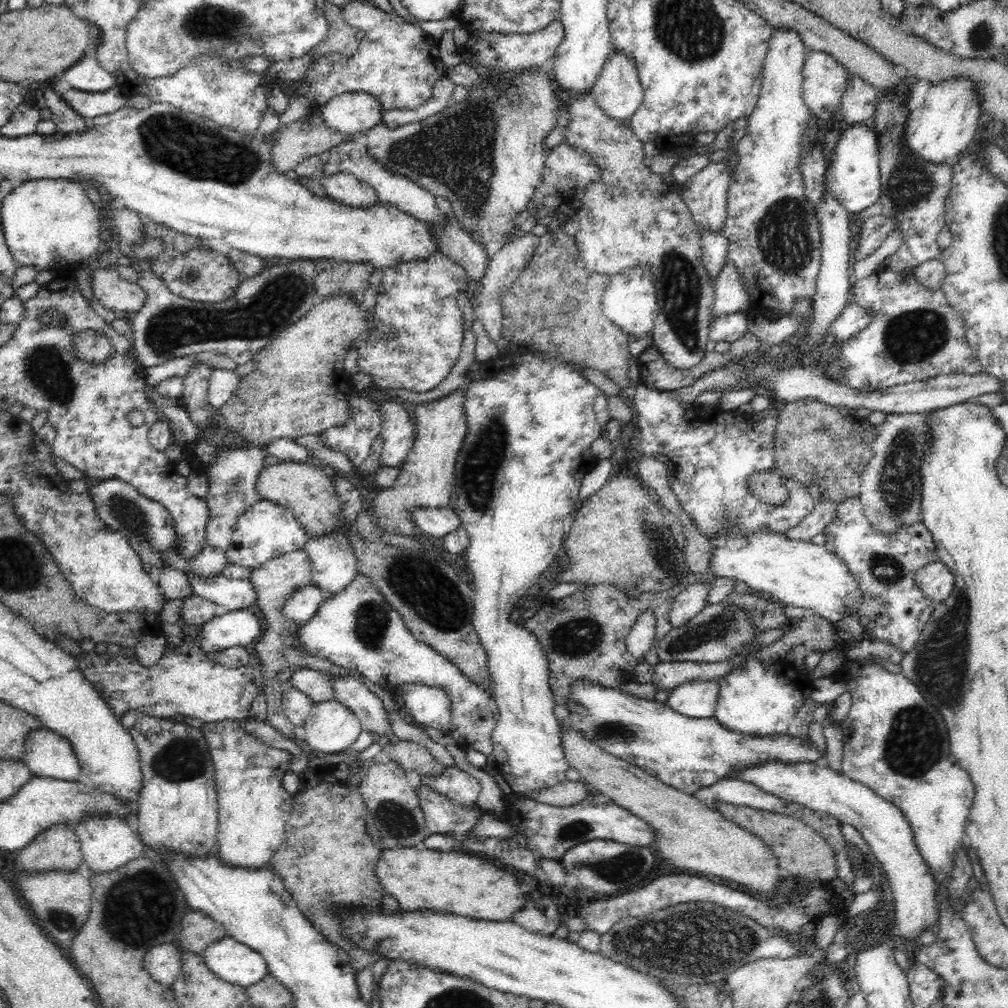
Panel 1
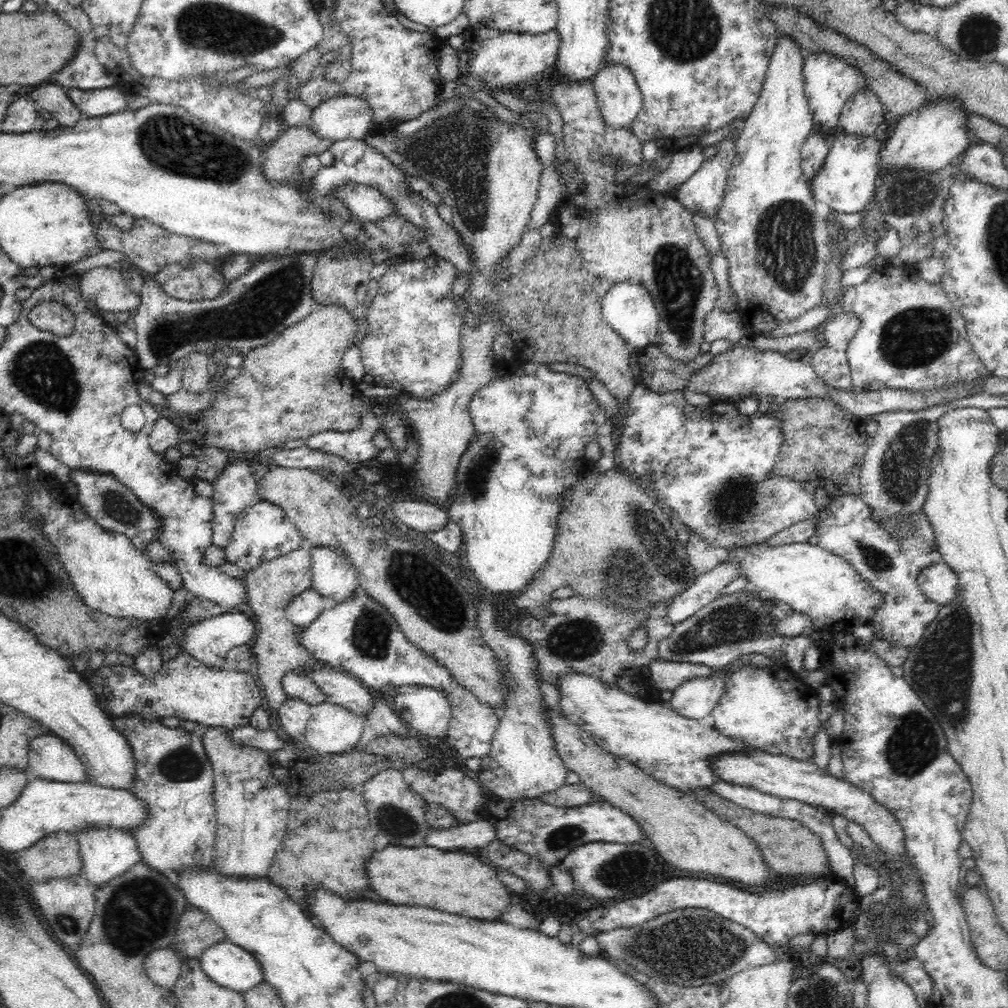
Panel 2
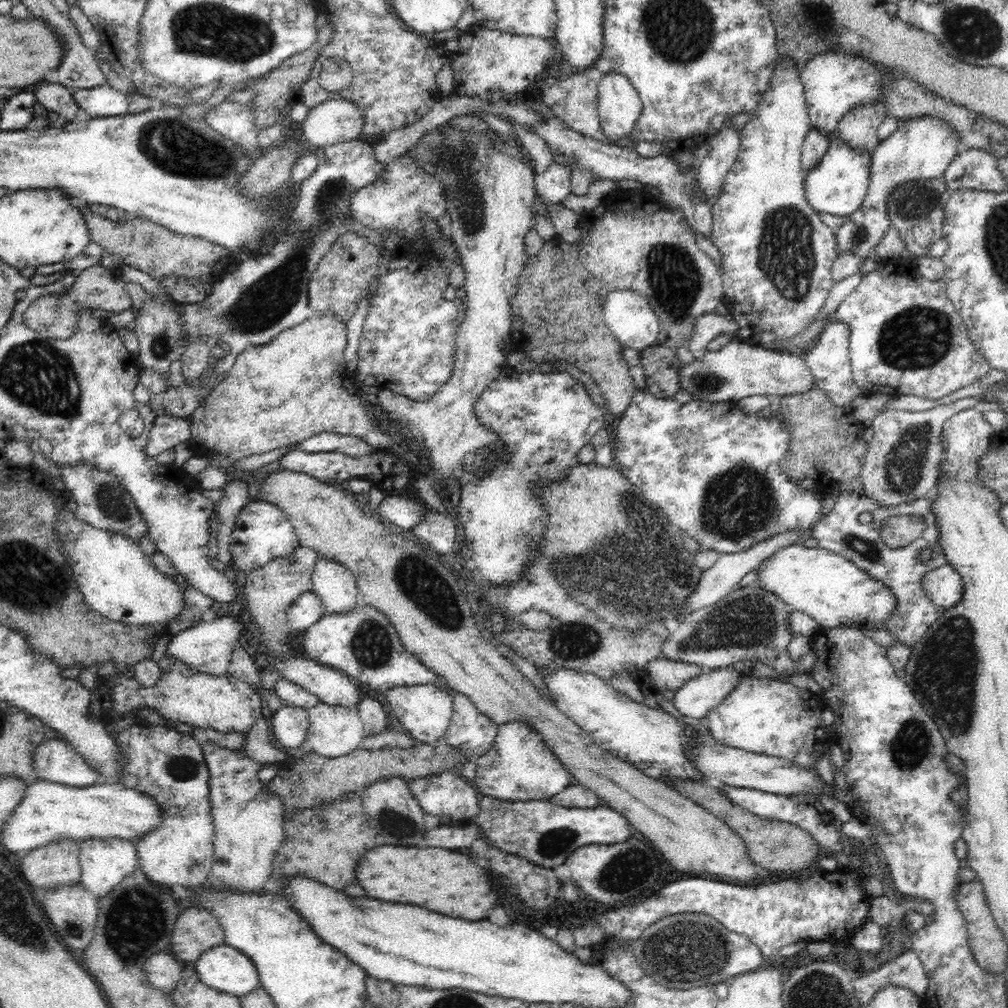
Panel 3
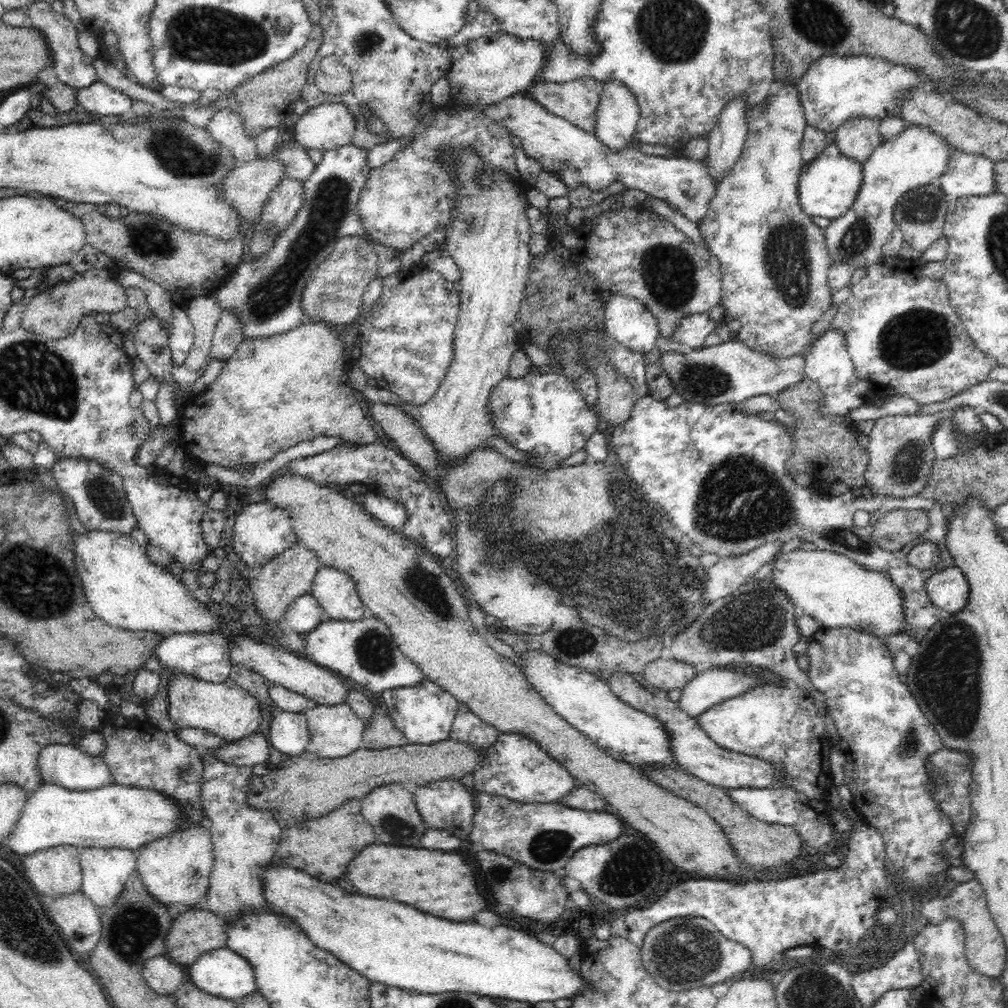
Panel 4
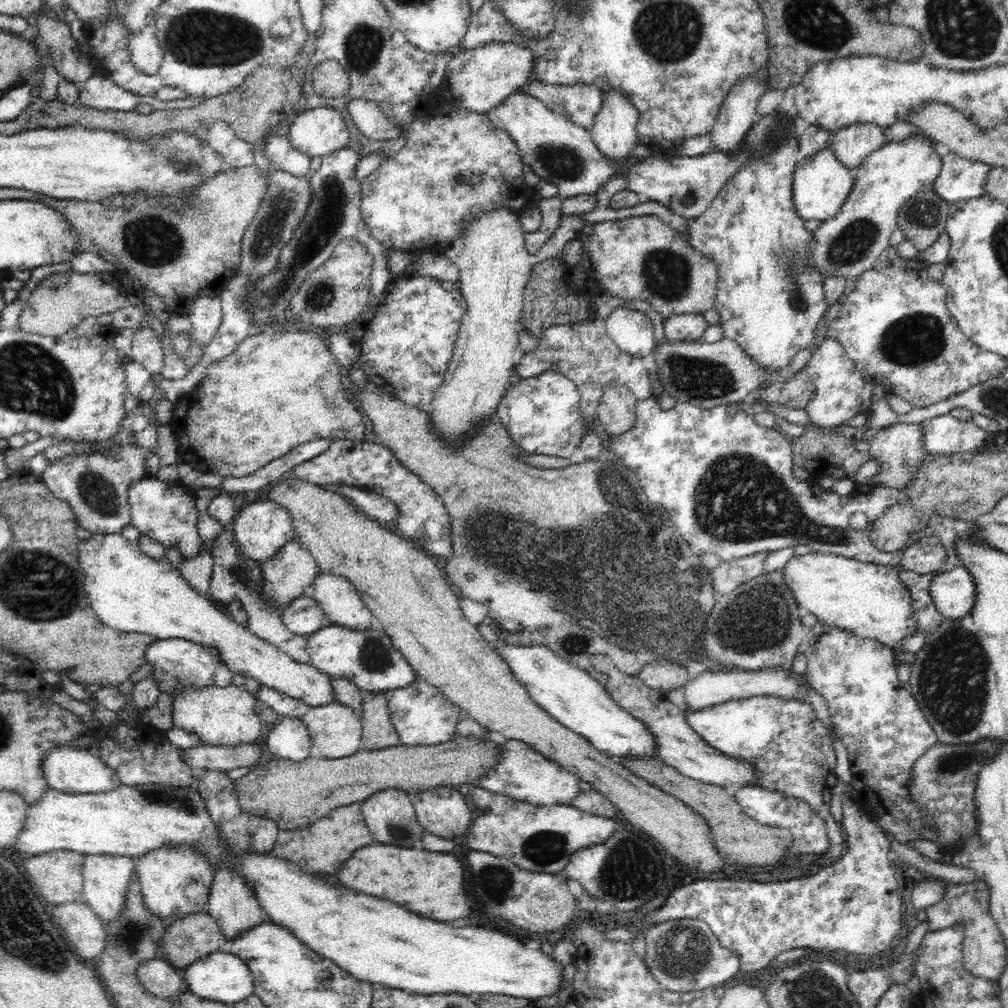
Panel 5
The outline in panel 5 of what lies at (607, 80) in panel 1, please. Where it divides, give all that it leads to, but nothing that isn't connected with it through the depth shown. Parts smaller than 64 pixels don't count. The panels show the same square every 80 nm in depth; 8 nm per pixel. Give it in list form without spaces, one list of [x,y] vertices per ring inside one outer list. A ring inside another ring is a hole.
[[[617,90],[603,93],[600,112],[595,116],[589,133],[597,149],[611,162],[628,158],[639,143],[637,125],[639,112],[630,98]]]

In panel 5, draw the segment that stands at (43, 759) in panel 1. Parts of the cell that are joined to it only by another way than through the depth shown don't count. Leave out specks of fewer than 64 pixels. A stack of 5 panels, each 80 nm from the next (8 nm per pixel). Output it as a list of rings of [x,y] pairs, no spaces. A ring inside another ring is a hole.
[[[58,746],[48,750],[46,758],[42,760],[42,771],[49,788],[64,794],[102,794],[110,792],[120,786],[120,777],[110,768],[97,752]]]

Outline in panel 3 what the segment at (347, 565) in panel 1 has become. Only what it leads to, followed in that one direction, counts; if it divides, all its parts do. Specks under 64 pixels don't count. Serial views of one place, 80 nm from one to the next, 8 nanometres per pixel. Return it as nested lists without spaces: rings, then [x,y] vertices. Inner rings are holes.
[[[318,556],[311,581],[311,591],[322,601],[325,614],[344,614],[361,604],[355,575],[339,562]]]

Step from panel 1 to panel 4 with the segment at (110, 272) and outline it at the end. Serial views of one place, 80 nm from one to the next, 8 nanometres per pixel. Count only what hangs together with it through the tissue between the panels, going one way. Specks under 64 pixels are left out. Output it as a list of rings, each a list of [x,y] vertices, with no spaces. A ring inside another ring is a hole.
[[[90,269],[77,273],[68,282],[41,288],[24,309],[21,326],[36,335],[58,340],[74,333],[86,314],[115,313],[126,307],[127,294],[118,279],[112,278],[108,269]]]

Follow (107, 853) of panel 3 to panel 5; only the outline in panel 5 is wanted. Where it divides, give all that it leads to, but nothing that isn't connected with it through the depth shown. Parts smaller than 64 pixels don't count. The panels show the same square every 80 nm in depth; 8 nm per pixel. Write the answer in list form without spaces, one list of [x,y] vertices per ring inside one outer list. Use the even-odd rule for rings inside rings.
[[[84,854],[82,902],[86,903],[100,921],[112,922],[123,916],[124,902],[128,893],[130,876],[135,872],[134,858],[110,856],[109,854]]]

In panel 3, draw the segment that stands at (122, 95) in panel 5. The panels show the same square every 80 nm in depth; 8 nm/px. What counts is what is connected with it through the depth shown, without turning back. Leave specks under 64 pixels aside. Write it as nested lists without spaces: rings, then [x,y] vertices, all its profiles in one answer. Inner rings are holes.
[[[107,82],[91,89],[74,89],[72,96],[93,117],[118,116],[128,113],[128,98]]]

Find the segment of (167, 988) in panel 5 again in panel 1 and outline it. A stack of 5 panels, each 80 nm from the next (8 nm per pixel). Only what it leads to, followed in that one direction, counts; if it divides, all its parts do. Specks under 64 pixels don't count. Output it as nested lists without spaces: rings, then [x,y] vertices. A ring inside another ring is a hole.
[[[162,944],[148,950],[144,956],[144,968],[150,976],[168,989],[174,984],[182,966],[182,952],[174,944]]]

